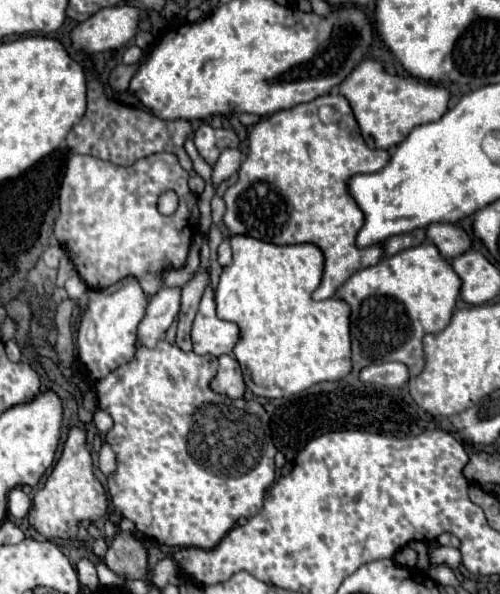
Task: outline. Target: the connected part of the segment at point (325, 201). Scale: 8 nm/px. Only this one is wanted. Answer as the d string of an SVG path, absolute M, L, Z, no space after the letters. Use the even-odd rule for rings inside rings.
M323 95L323 97L313 99L311 103L301 103L299 107L291 107L291 109L285 109L285 111L277 111L277 113L269 115L267 119L263 119L263 121L259 121L257 125L251 127L251 131L249 131L249 153L247 153L247 159L241 163L239 179L237 179L237 183L231 185L231 187L225 191L225 195L223 195L223 201L225 201L223 225L227 227L225 241L229 241L229 239L235 237L235 235L247 235L247 237L253 237L253 239L259 239L259 241L265 241L265 243L273 241L275 245L297 245L297 243L313 243L313 245L317 245L317 247L321 249L323 257L325 257L325 263L323 263L323 279L321 279L321 285L313 291L311 297L313 297L315 301L329 299L329 297L335 295L335 291L337 291L355 271L359 271L359 269L363 269L363 267L371 267L371 265L379 263L381 257L383 257L383 251L381 251L379 245L371 245L371 247L365 247L365 249L357 249L357 247L355 247L355 235L357 235L357 231L359 231L361 225L363 225L363 213L361 213L361 209L357 207L357 203L349 197L349 193L347 193L347 181L349 181L349 177L353 177L353 175L357 175L357 173L375 173L375 171L383 169L383 167L387 165L387 161L389 161L389 153L387 153L387 151L383 151L383 149L369 149L369 147L365 145L365 141L363 141L363 137L361 137L361 133L359 133L359 125L357 125L357 121L355 121L355 117L353 117L353 111L351 111L351 107L349 107L349 103L347 103L347 99L345 99L343 95ZM321 105L331 105L331 107L335 107L335 109L341 113L341 121L339 121L339 123L323 125L323 123L319 121L319 117L317 117L317 109L319 109Z

